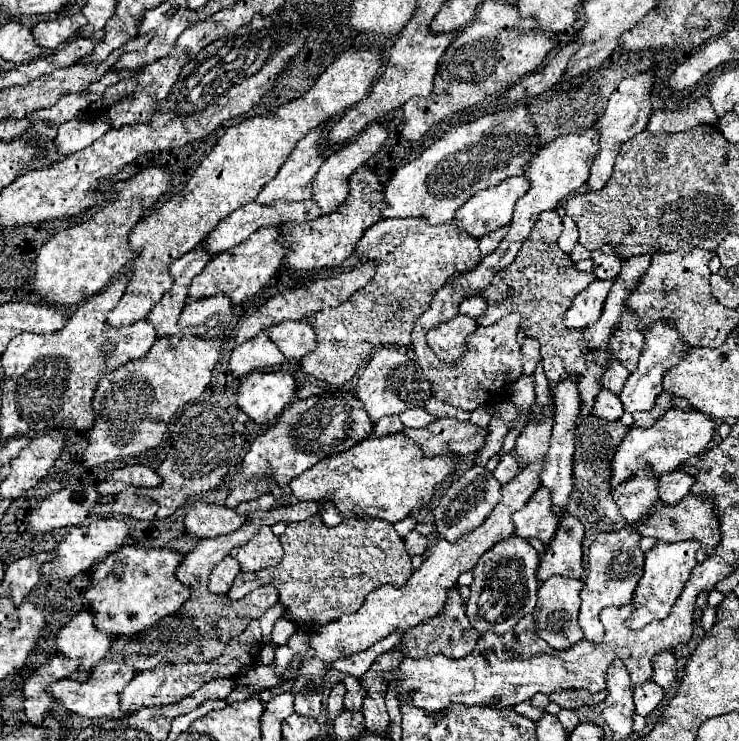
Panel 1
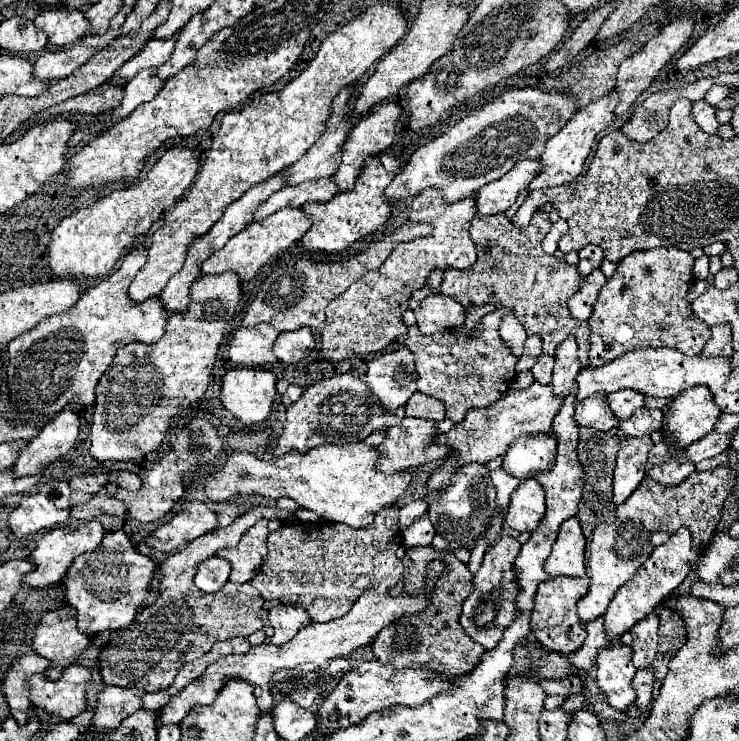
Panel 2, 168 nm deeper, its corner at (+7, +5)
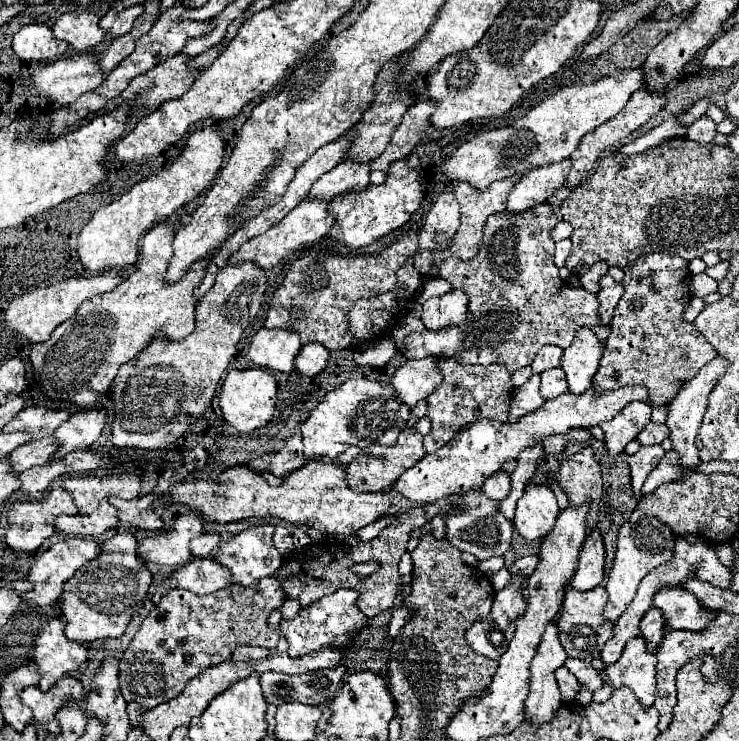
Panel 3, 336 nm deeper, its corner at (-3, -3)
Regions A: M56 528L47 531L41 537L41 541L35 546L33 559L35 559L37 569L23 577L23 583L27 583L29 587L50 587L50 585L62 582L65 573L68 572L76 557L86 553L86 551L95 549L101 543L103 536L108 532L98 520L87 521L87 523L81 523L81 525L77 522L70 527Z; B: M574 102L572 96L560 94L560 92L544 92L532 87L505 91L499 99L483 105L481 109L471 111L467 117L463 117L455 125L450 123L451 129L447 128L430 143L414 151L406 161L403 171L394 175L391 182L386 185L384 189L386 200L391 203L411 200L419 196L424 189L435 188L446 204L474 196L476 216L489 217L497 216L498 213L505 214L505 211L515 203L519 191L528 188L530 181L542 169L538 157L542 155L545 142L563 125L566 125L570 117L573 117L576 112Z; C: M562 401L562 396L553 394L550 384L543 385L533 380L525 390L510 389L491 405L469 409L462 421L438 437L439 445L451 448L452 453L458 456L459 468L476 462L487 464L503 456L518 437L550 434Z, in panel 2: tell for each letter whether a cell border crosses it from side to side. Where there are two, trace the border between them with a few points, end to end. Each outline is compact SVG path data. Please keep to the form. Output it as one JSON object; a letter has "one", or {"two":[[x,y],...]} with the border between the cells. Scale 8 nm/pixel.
{"A":"one","B":{"two":[[537,160],[525,159],[517,162],[498,178],[485,182],[474,195]]},"C":"one"}

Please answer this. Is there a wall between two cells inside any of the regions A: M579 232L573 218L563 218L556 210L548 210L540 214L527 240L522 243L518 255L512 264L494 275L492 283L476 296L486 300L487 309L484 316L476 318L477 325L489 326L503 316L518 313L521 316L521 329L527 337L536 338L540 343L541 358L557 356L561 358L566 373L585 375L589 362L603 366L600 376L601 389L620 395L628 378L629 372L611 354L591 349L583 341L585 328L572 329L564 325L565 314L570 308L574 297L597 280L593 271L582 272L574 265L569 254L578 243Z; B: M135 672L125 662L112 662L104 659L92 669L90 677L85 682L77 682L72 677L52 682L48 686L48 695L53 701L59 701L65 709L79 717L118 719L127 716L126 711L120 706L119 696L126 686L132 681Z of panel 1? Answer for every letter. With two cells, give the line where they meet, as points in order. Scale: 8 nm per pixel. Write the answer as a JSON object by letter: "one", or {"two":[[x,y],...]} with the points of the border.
{"A":{"two":[[563,218],[561,220],[560,233],[556,238],[556,244],[568,254]]},"B":"one"}

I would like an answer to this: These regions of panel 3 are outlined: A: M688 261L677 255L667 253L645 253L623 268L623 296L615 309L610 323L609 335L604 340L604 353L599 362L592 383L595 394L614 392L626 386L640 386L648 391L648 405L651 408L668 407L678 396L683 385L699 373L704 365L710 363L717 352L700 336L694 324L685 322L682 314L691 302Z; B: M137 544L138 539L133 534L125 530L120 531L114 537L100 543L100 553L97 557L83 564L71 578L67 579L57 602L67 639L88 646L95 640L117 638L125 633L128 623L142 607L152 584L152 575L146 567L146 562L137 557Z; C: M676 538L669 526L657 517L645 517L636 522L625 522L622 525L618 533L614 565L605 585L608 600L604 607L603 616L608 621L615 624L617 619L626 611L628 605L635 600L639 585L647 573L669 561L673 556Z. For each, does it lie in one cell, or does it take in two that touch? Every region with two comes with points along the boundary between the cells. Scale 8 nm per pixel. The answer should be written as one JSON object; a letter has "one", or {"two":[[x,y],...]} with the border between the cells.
{"A":"one","B":"one","C":"one"}

